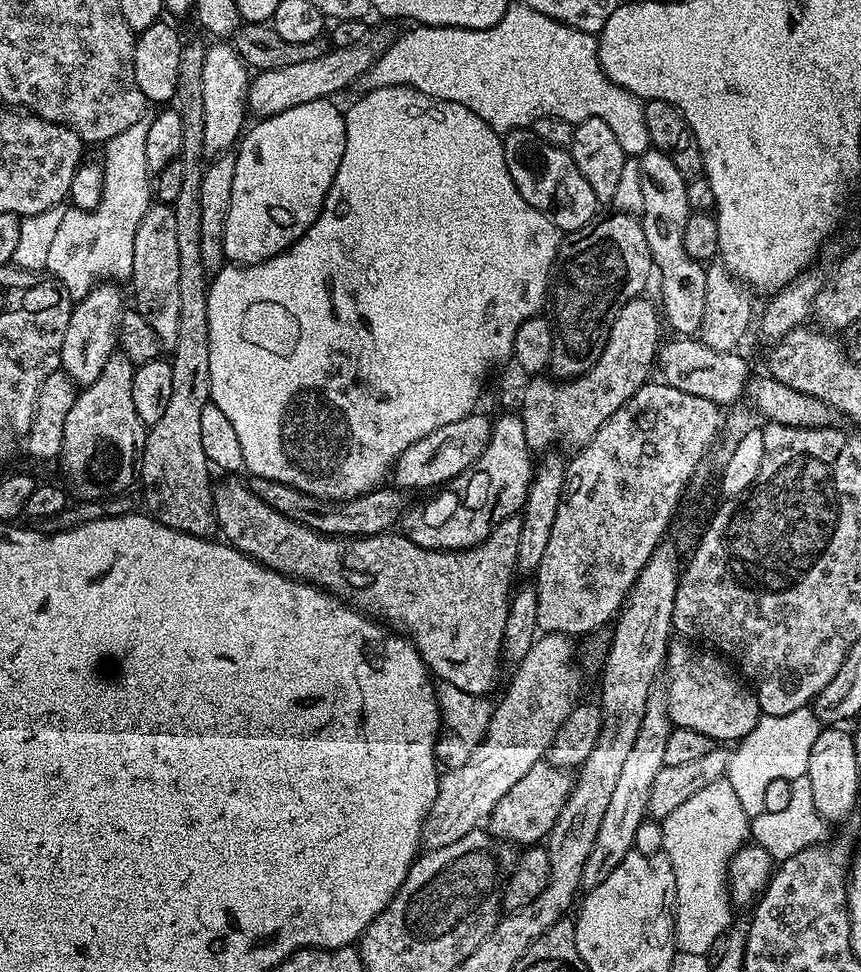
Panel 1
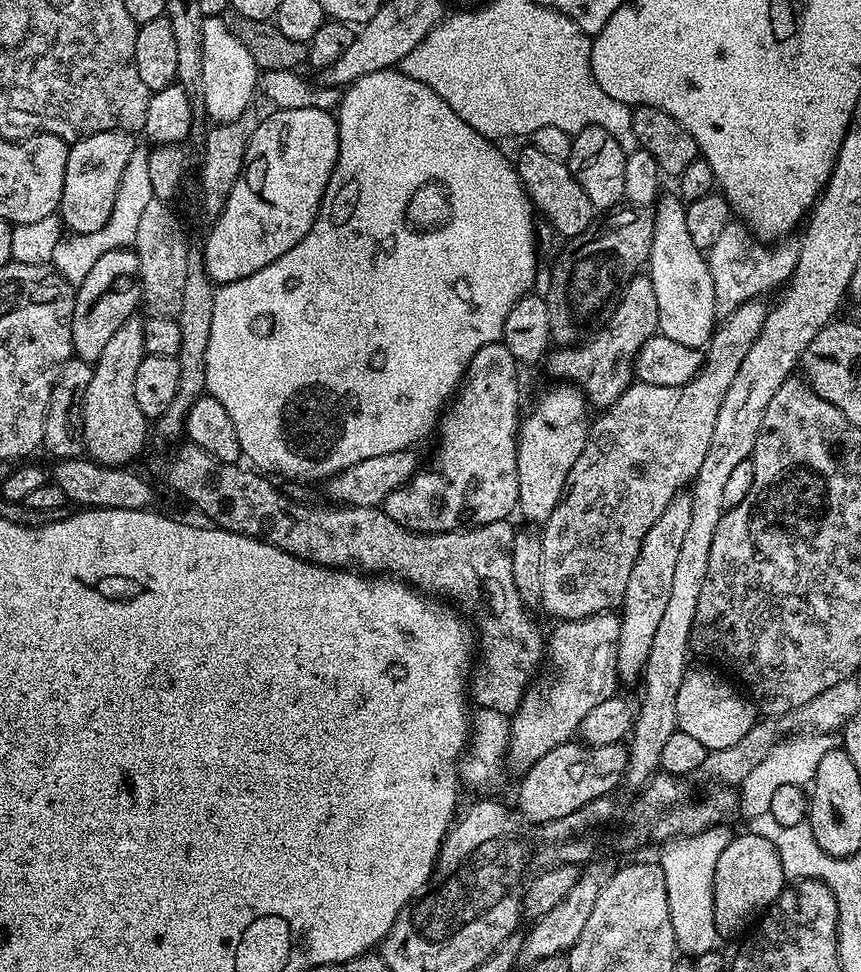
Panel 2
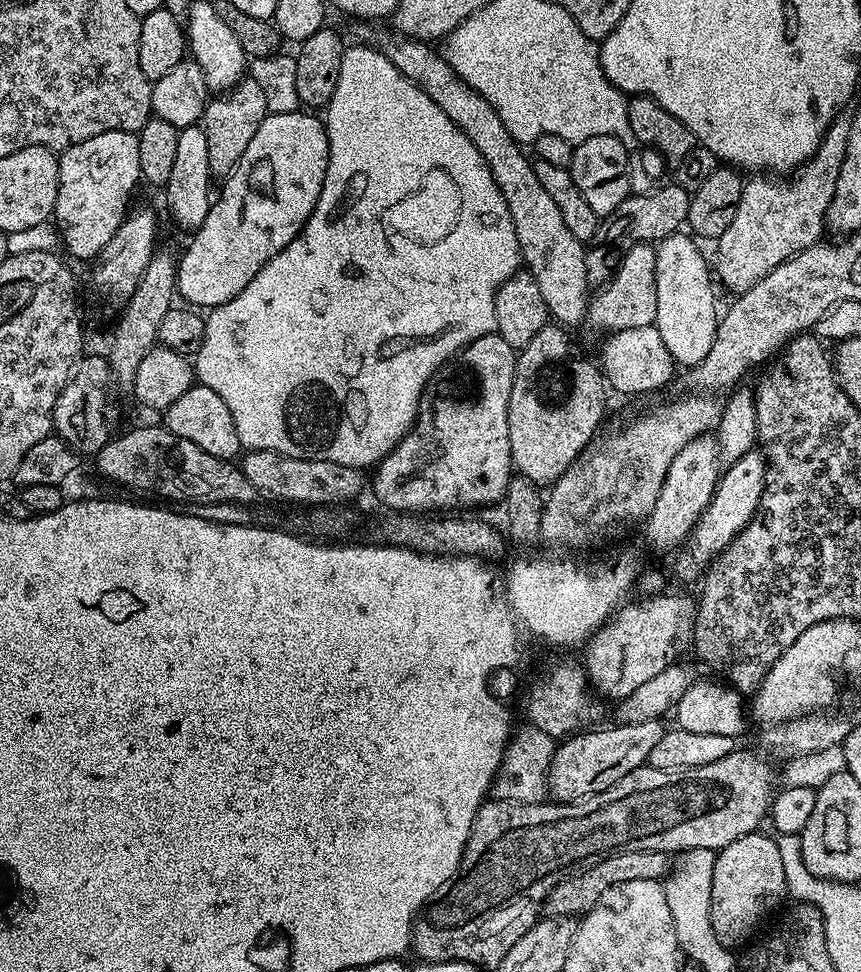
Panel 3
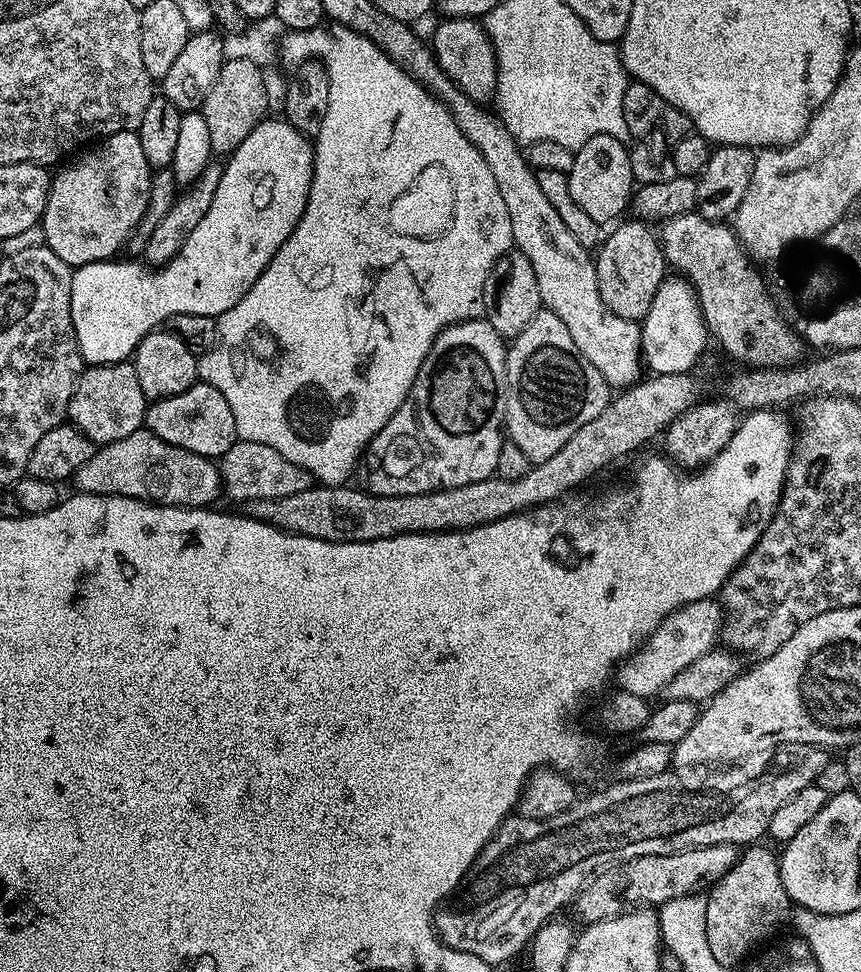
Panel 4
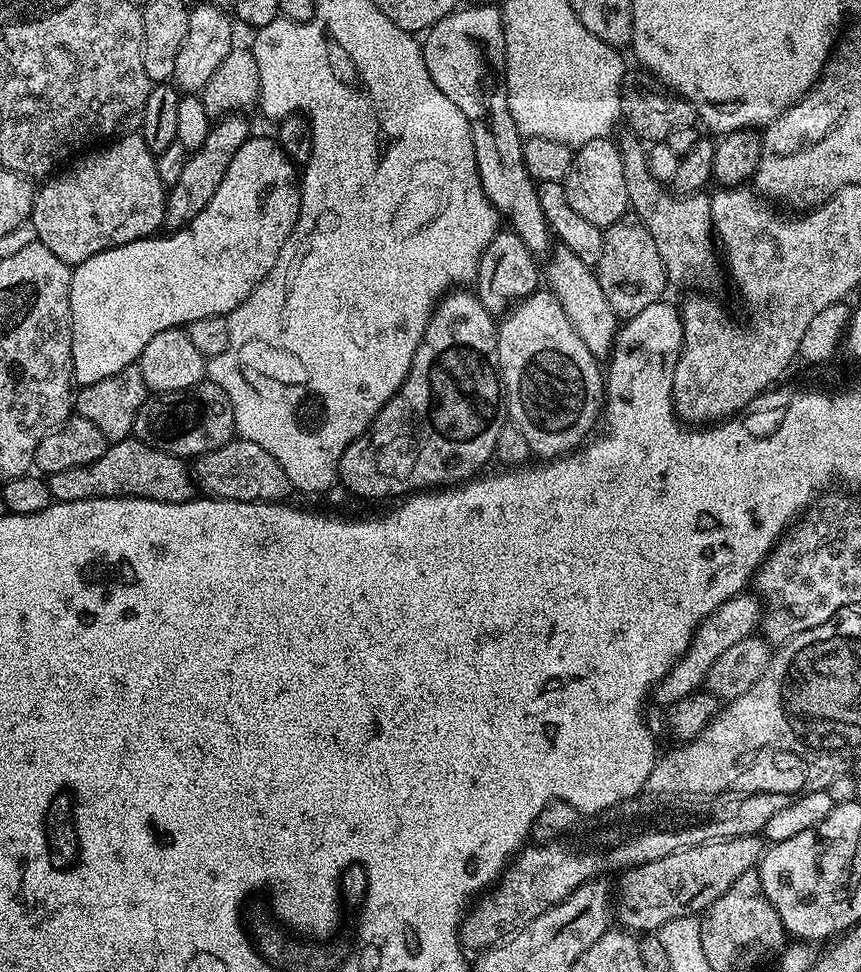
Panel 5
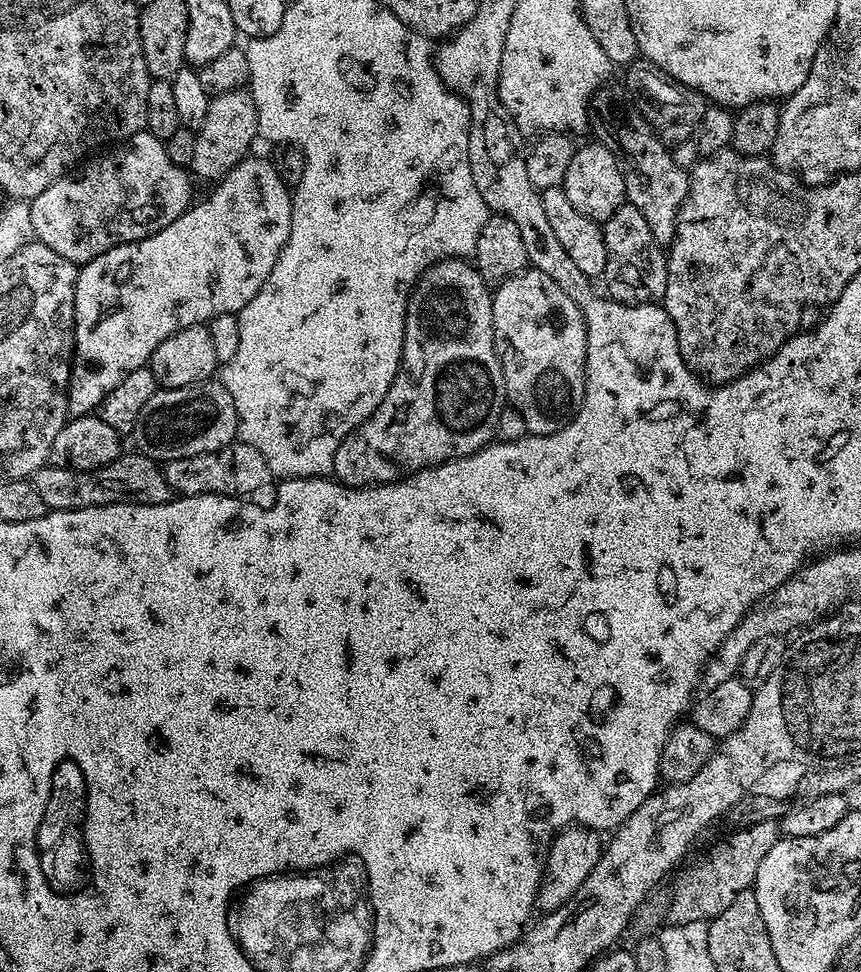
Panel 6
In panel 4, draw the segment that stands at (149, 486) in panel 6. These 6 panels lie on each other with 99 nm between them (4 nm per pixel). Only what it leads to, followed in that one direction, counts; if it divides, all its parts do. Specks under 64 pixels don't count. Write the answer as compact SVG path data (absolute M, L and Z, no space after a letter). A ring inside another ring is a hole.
M144 426L134 434L126 434L126 438L118 438L118 442L99 445L90 462L78 466L75 484L80 494L125 496L170 508L207 508L222 496L215 459L182 450L182 446L170 446L170 442L162 442Z

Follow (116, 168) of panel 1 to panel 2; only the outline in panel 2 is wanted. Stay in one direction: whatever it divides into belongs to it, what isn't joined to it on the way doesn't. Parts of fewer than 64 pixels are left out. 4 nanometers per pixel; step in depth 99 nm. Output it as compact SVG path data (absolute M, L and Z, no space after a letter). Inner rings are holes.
M142 146L133 147L130 154L130 162L122 174L122 182L118 186L118 194L114 198L114 210L110 210L110 218L102 230L94 230L94 234L64 234L58 244L54 247L51 267L55 268L64 279L69 280L73 286L78 286L90 274L94 262L106 254L106 250L115 248L127 248L135 245L138 234L138 222L144 211L144 207L152 201L150 190L150 177L146 166L148 148Z

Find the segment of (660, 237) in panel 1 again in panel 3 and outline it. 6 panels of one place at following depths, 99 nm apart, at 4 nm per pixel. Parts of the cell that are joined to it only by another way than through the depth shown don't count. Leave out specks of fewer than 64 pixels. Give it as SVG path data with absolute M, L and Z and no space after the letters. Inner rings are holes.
M683 231L659 241L656 249L656 293L658 294L658 314L655 327L662 334L666 350L670 350L677 365L695 366L710 354L710 346L716 337L718 308L716 312L716 292L712 289L714 276L710 264L704 261L697 241Z

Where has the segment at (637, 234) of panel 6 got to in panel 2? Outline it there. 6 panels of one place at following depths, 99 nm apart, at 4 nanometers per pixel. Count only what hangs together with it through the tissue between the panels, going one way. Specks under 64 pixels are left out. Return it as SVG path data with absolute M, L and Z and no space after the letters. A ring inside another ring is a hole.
M638 274L624 287L614 314L599 332L575 346L560 346L549 351L546 357L548 372L553 376L553 381L575 384L593 409L609 408L633 383L636 355L646 341L659 331L658 298L654 298L654 282L651 276Z

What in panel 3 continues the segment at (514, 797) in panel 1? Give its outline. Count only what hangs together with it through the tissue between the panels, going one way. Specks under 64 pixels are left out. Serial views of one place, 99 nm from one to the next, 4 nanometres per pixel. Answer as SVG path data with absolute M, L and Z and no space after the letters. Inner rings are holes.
M663 719L633 724L617 723L616 728L600 728L597 732L581 730L559 741L548 771L548 787L553 801L570 804L596 792L610 790L618 778L626 778L634 770L645 767L650 750L662 742L666 725Z

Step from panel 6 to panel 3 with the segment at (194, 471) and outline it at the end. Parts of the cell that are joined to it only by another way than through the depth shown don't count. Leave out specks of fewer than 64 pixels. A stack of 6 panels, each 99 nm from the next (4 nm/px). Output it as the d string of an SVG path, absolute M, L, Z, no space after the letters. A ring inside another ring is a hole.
M248 450L243 453L242 459L239 461L238 466L243 470L246 474L246 478L250 482L250 486L254 486L256 488L257 493L261 497L264 496L273 496L276 500L285 500L288 504L304 504L303 506L340 506L345 502L352 502L348 500L352 500L356 495L359 494L363 488L366 488L366 480L364 484L364 476L365 473L358 468L347 468L346 466L342 466L338 462L330 462L329 460L311 460L310 458L294 458L293 456L283 456L282 454L278 454L274 450Z

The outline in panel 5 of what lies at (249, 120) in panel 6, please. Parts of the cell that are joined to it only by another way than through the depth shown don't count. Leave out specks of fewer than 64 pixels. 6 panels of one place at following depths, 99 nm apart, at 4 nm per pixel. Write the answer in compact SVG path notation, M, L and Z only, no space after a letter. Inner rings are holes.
M244 114L219 117L213 123L210 134L206 134L206 142L202 142L202 146L198 146L189 155L178 182L170 185L164 197L165 229L185 228L207 206L210 198L214 198L218 186L222 186L222 178L226 178L226 170L230 170L230 161L233 160L234 154L238 154L238 146L248 141L248 118Z

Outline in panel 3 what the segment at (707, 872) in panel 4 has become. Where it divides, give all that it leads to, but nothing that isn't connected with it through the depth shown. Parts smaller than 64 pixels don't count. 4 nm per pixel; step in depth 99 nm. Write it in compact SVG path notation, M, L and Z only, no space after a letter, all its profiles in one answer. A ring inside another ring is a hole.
M654 850L615 852L605 860L600 860L596 864L582 869L581 872L574 872L566 879L560 880L558 886L554 886L554 890L550 890L550 894L544 899L543 915L548 918L579 918L585 916L610 886L618 886L618 882L634 882L635 880L663 881L669 871L670 856L667 852L655 852Z

